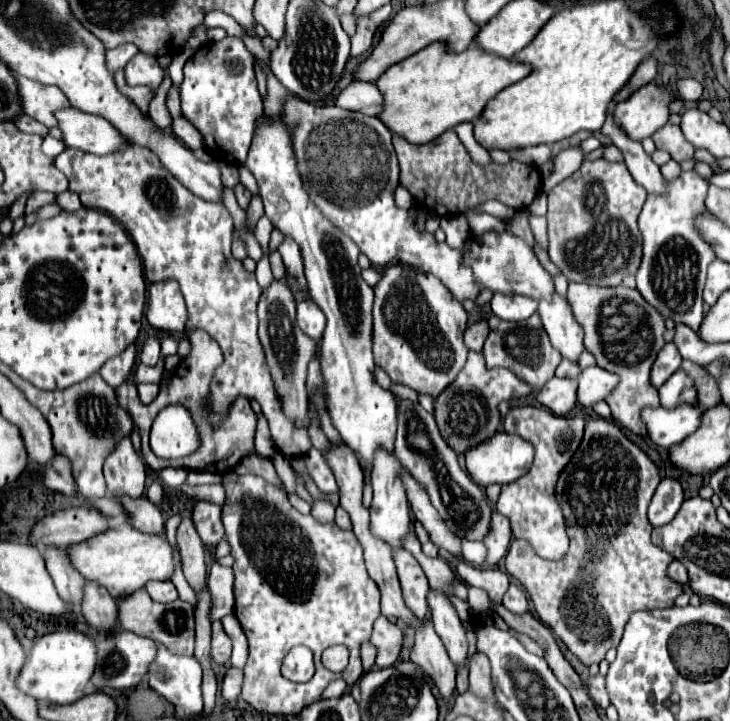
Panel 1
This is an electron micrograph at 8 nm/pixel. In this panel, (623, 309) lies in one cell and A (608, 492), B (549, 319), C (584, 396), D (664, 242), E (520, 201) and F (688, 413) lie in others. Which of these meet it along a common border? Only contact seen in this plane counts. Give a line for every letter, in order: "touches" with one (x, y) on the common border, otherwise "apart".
A: touches (616, 423)
B: touches (576, 321)
C: touches (613, 373)
D: touches (650, 303)
E: apart
F: touches (642, 417)

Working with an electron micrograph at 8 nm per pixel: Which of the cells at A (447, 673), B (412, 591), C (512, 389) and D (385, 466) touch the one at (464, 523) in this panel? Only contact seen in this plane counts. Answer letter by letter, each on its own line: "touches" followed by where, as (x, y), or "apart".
A: apart
B: apart
C: touches (444, 437)
D: touches (398, 459)

